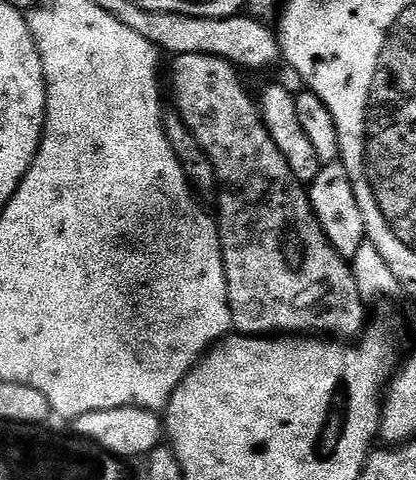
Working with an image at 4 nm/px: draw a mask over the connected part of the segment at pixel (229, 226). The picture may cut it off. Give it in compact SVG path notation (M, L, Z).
M176 56L173 62L173 102L175 112L183 122L191 128L195 140L207 152L211 164L217 173L217 184L219 187L219 203L221 202L221 218L219 214L219 229L221 232L221 251L223 252L223 264L227 276L227 292L229 293L229 307L231 308L231 320L233 330L239 334L251 334L254 336L332 336L337 340L353 340L366 329L365 309L367 303L359 292L359 284L355 284L352 265L346 259L331 248L323 228L313 211L313 205L309 199L308 189L302 183L295 180L291 168L287 168L287 160L283 160L283 152L279 152L279 144L271 140L271 132L267 132L265 122L261 119L259 102L256 97L249 95L245 87L242 71L234 66L232 62L216 58L215 56Z

